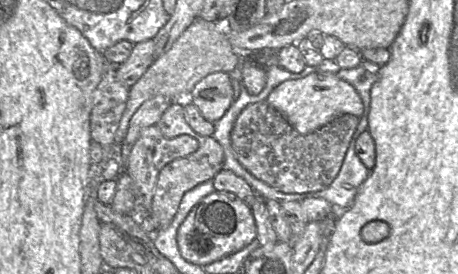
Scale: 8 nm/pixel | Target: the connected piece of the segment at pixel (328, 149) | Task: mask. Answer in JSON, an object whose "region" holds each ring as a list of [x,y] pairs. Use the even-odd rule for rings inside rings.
{"region":[[[266,100],[247,105],[237,117],[231,131],[231,145],[240,164],[256,178],[284,193],[307,193],[326,189],[342,166],[359,117],[343,114],[315,130],[302,135]]]}

